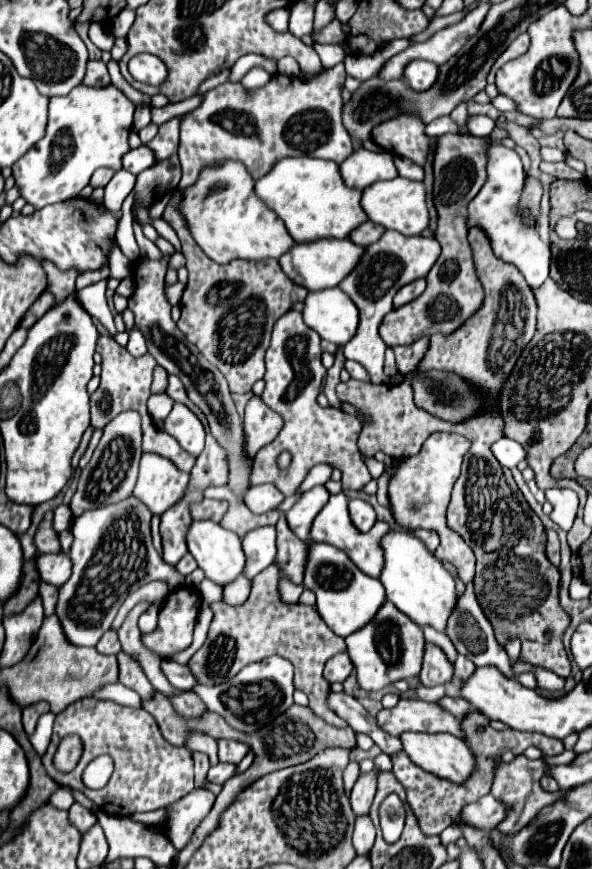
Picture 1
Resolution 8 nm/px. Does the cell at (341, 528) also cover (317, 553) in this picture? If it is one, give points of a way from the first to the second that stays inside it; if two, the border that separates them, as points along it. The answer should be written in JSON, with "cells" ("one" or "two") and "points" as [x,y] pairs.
{"cells":"two","points":[[310,541],[331,544],[343,550],[353,562],[353,565],[356,565],[364,574],[378,578]]}

